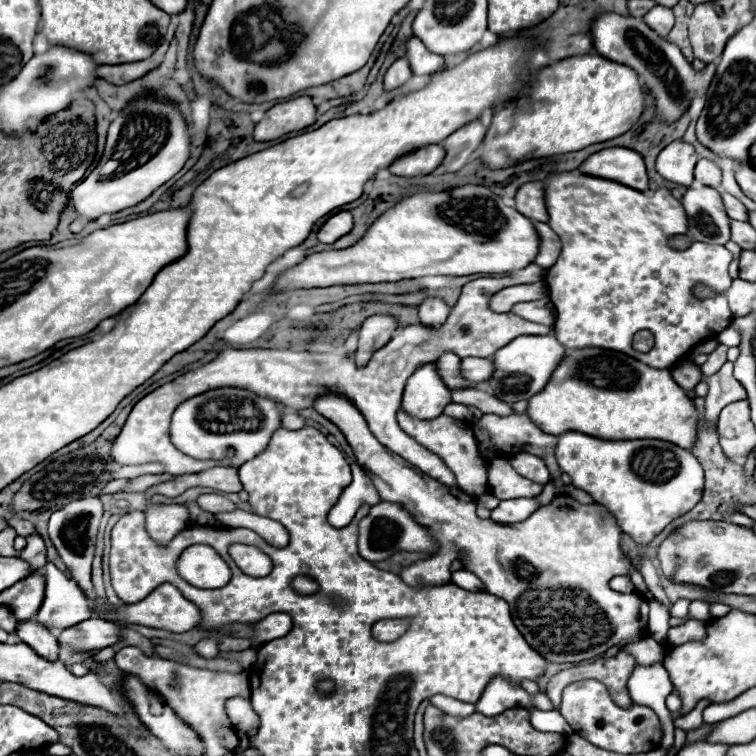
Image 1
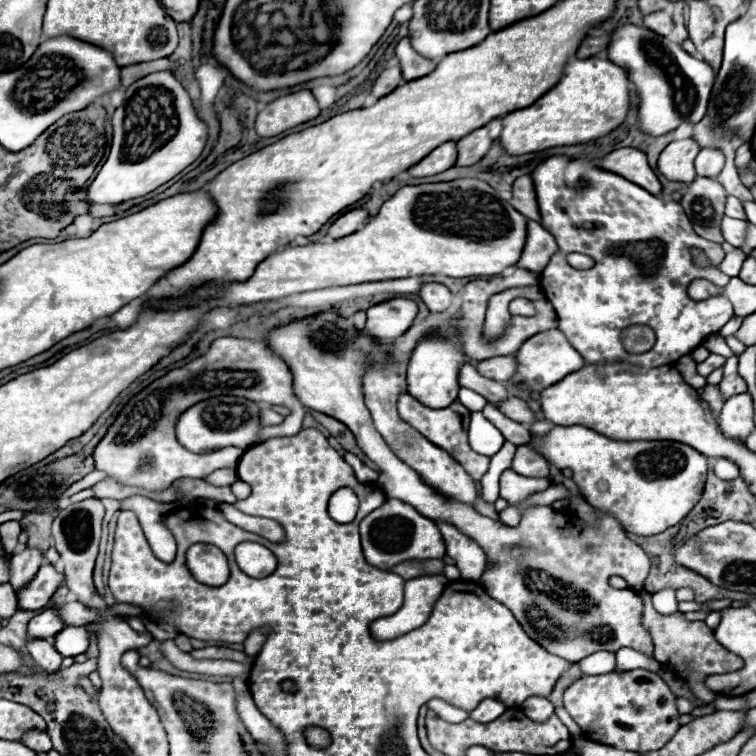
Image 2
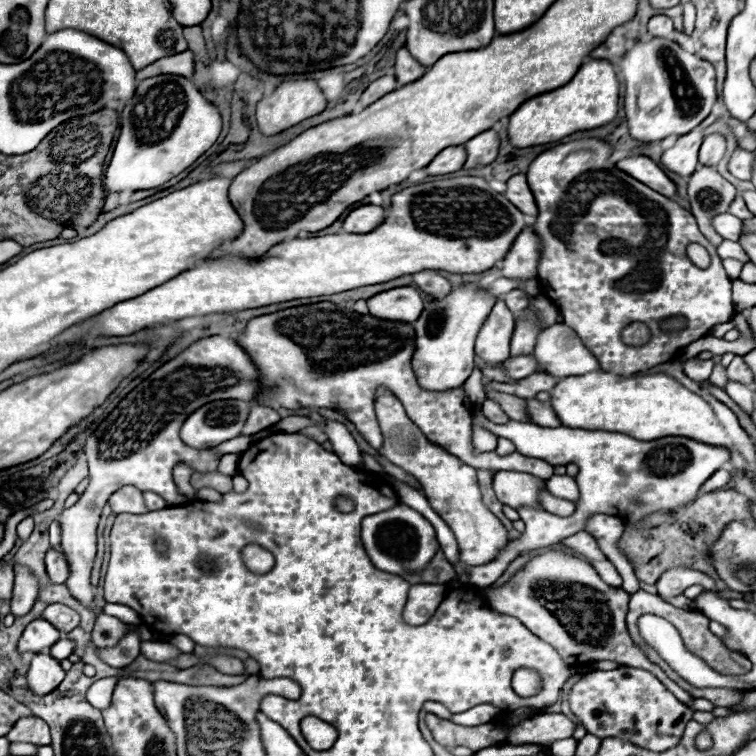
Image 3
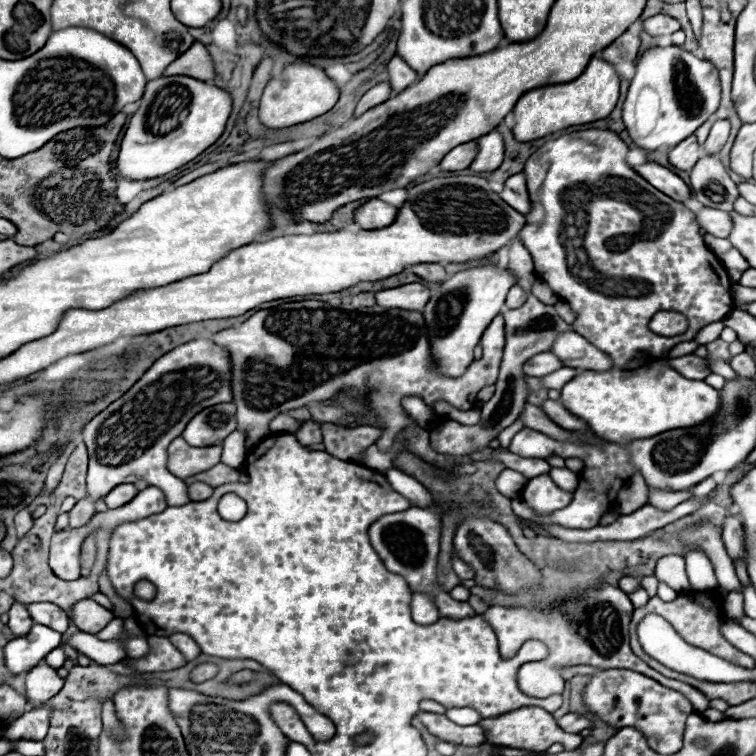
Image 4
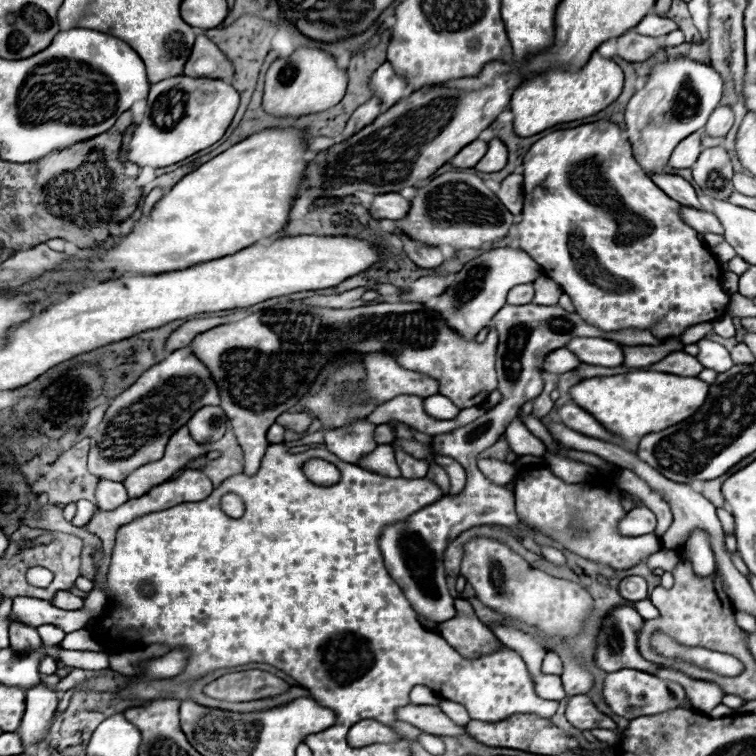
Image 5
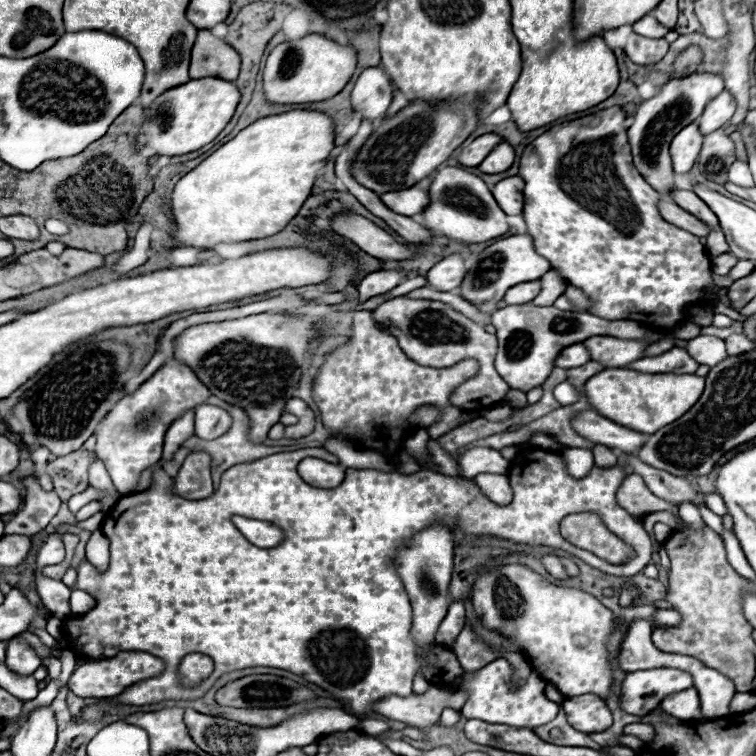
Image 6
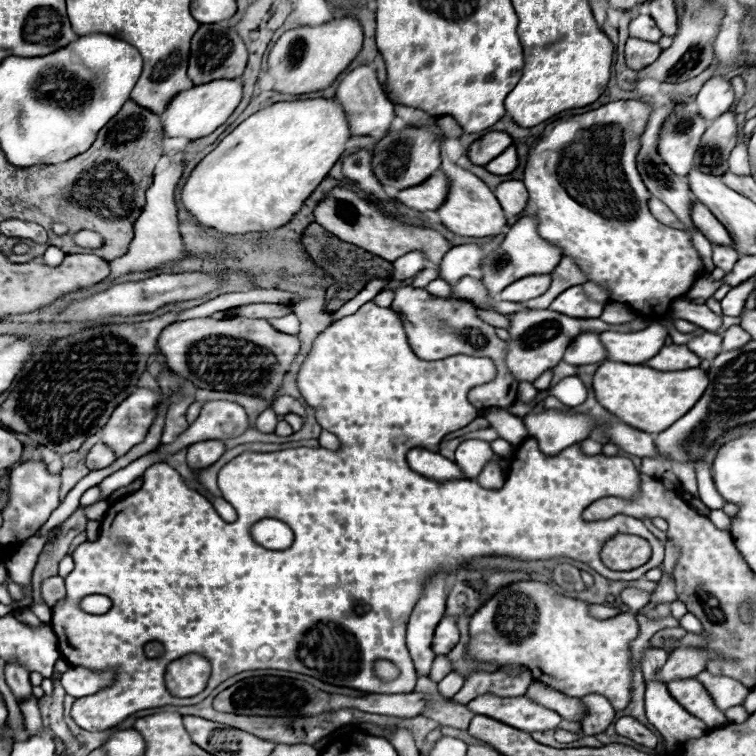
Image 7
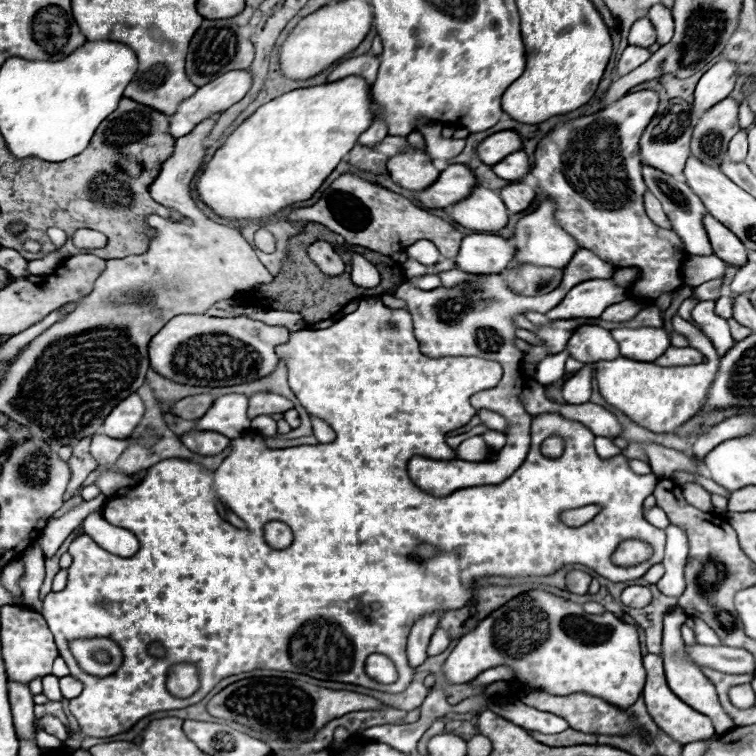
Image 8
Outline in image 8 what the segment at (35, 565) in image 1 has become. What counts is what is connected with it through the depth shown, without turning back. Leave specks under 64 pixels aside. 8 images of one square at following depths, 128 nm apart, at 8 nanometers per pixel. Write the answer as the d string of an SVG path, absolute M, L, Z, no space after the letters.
M8 682L8 696L10 696L12 718L14 718L14 728L18 738L36 744L36 724L34 724L36 718L32 710L34 702L28 686L18 682Z

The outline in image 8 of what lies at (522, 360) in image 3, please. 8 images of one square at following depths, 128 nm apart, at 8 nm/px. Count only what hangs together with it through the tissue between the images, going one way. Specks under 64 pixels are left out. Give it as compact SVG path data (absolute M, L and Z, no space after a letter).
M580 326L568 340L570 356L580 362L614 360L620 356L618 342L610 336L610 330L600 326Z

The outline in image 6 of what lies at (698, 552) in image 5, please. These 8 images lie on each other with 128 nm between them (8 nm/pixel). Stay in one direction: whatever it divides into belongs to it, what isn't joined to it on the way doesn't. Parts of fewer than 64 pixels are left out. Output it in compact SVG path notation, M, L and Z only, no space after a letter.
M684 502L684 504L680 506L680 516L682 516L682 520L688 522L692 528L702 528L702 526L704 526L698 508L696 508L692 502Z

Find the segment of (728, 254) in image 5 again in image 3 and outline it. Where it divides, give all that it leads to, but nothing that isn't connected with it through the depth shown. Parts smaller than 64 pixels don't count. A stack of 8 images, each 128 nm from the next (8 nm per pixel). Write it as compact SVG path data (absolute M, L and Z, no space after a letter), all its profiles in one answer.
M700 166L690 176L688 196L692 204L692 214L696 216L702 234L708 238L710 244L722 244L722 236L714 232L710 220L716 214L728 212L732 200L736 198L736 188L726 178L722 178L714 166Z

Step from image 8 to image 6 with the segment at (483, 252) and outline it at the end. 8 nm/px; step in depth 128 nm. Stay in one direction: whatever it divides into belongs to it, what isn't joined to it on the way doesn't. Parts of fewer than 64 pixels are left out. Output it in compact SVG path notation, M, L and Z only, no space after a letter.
M462 254L446 256L438 264L434 264L426 274L428 284L440 292L450 292L450 290L458 288L458 284L462 284L464 276L466 276L466 264L464 264Z

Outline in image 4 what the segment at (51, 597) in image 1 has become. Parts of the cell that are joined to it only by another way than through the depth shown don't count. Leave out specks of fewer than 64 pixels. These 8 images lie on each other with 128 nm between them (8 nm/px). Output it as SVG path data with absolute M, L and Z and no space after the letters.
M34 624L32 630L22 636L10 640L10 644L4 646L4 660L10 674L26 674L30 668L38 666L40 660L44 660L46 652L54 650L62 644L62 634L54 632L48 626Z

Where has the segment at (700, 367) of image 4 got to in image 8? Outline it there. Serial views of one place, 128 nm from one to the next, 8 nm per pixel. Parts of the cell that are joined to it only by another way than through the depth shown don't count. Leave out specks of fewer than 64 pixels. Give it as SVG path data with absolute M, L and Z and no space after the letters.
M668 348L666 354L662 354L658 360L654 360L658 366L690 366L690 364L702 364L704 356L696 348Z

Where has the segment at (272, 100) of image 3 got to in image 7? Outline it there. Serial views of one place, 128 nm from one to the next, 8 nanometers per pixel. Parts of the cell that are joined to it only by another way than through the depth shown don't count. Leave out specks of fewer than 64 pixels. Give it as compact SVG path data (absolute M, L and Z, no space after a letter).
M354 16L334 18L318 26L288 30L274 44L268 58L268 72L274 76L274 90L280 94L306 94L330 86L362 48L362 24Z

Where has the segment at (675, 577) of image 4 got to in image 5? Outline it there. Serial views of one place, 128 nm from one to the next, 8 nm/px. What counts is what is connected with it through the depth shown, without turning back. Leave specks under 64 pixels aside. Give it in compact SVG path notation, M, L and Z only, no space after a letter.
M660 550L658 554L654 554L654 556L650 556L650 558L646 560L646 566L648 566L650 570L662 568L662 570L672 572L672 568L676 566L676 552L672 552L672 550Z

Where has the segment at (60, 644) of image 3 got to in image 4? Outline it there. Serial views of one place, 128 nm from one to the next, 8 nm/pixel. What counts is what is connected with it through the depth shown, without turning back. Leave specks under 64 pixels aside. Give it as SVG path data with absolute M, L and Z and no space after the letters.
M54 648L54 650L44 658L44 662L50 664L50 668L54 668L54 670L58 670L58 668L64 664L64 660L66 660L66 656L64 656L64 652L62 652L60 648Z

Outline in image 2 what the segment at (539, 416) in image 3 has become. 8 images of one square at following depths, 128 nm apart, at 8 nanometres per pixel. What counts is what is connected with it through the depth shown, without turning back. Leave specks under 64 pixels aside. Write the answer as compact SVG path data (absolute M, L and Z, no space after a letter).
M510 396L506 400L506 404L500 404L498 408L502 410L502 414L506 414L508 418L512 418L516 422L522 422L522 424L534 424L538 420L536 414L528 408L528 404L520 398L514 398L514 396Z

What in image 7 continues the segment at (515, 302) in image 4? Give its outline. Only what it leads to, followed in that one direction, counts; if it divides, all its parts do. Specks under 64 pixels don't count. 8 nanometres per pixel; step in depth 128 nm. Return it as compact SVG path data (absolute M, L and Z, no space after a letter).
M532 274L532 276L524 276L516 280L514 284L508 284L500 292L500 298L510 302L526 302L530 298L542 296L546 288L550 288L550 274Z

